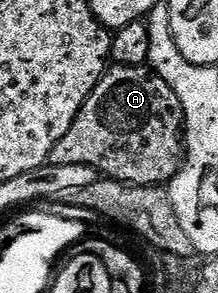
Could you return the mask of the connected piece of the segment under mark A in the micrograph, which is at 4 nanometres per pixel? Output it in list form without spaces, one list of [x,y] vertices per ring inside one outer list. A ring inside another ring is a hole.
[[[112,67],[81,106],[69,134],[53,146],[50,163],[61,166],[93,166],[104,177],[126,184],[163,186],[172,180],[185,163],[185,125],[183,107],[169,82],[150,67]]]

